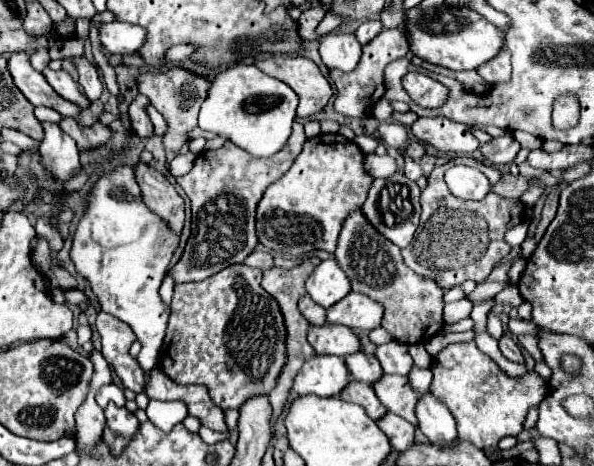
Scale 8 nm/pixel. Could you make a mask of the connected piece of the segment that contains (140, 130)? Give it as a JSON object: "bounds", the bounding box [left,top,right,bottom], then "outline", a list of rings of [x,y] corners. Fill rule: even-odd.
{"bounds":[129,95,153,138],"outline":[[[137,95],[133,104],[129,106],[129,118],[131,118],[131,128],[139,138],[149,138],[153,136],[153,124],[145,112],[145,106],[150,104],[149,99],[143,95]]]}

